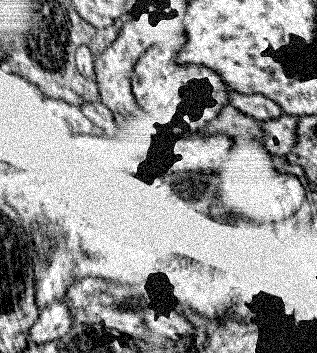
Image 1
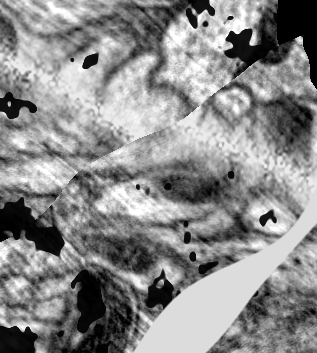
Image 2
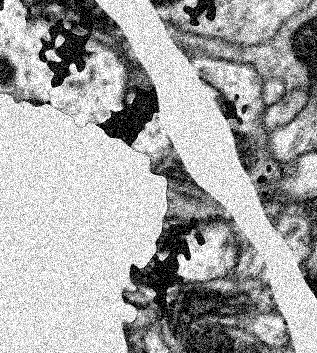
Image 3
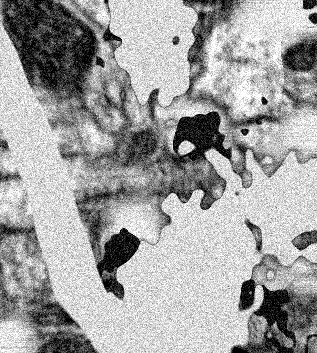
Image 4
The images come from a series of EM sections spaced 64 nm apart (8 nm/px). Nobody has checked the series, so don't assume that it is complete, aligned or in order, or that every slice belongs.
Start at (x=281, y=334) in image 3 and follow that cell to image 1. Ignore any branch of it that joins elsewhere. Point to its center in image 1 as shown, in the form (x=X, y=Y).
(x=54, y=323)

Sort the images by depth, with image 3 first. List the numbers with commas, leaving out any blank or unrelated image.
3, 4, 2, 1

